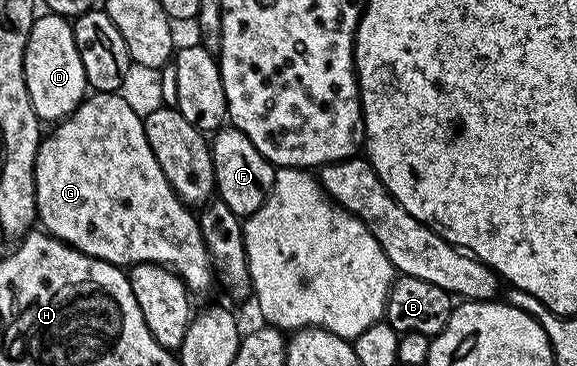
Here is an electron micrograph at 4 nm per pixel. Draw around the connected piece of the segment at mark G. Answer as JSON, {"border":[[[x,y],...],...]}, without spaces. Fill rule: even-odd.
{"border":[[[91,92],[83,100],[81,105],[74,108],[74,112],[68,117],[63,117],[61,121],[53,126],[54,129],[45,134],[42,139],[42,146],[36,155],[36,207],[38,208],[38,221],[41,228],[49,233],[51,237],[60,239],[65,245],[70,245],[73,249],[95,257],[101,261],[107,261],[119,267],[129,267],[132,265],[143,265],[152,263],[153,265],[163,265],[165,269],[171,269],[175,275],[186,284],[187,290],[191,294],[197,295],[212,285],[212,270],[210,267],[210,256],[206,250],[206,244],[202,238],[202,232],[198,226],[198,219],[195,210],[186,205],[175,193],[168,179],[161,170],[160,163],[148,143],[148,135],[145,134],[143,118],[138,117],[132,111],[128,103],[122,97],[121,92],[116,93],[96,93]]]}

